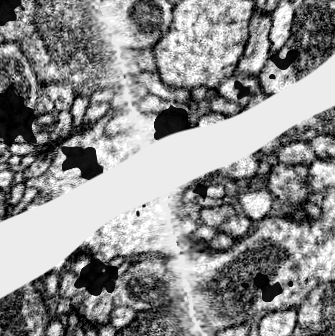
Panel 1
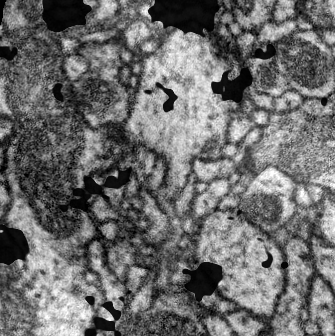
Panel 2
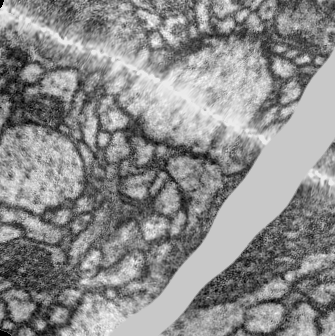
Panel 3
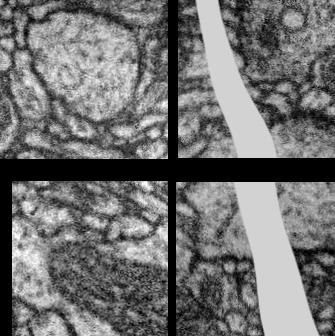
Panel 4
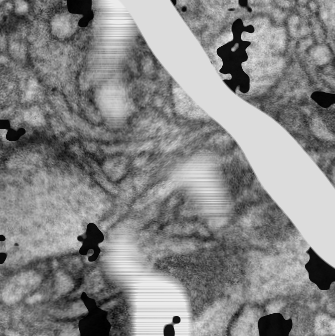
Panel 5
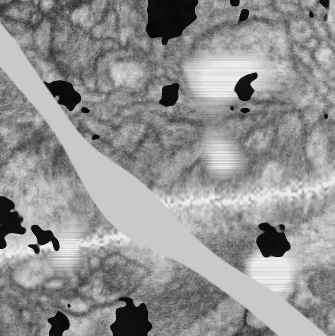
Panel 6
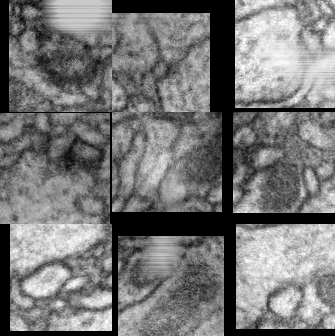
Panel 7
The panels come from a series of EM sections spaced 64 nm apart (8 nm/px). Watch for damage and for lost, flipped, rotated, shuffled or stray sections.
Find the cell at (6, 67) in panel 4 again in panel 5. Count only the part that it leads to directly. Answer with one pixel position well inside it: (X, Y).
(319, 55)

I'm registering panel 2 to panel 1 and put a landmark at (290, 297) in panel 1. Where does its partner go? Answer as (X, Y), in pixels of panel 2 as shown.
(17, 222)

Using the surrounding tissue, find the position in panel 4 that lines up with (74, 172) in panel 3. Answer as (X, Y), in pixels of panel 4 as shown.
(104, 105)

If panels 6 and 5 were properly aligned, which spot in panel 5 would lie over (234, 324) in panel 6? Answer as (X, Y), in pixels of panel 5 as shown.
(217, 332)

